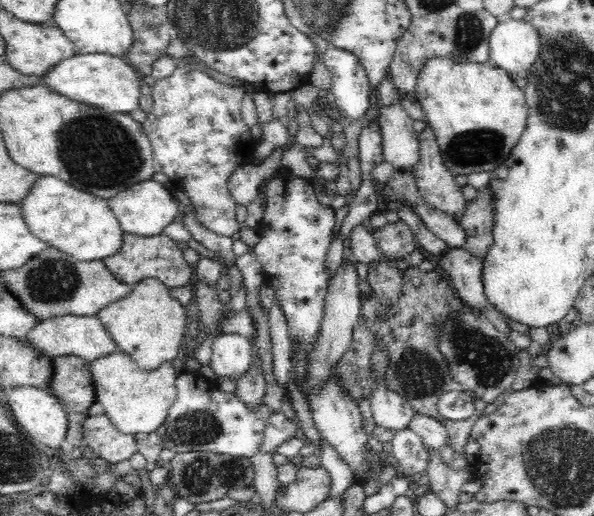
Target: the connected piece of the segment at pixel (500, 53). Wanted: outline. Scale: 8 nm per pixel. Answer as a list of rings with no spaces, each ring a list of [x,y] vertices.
[[[500,19],[490,34],[489,44],[488,61],[494,67],[522,79],[528,77],[540,55],[540,34],[524,19]]]

